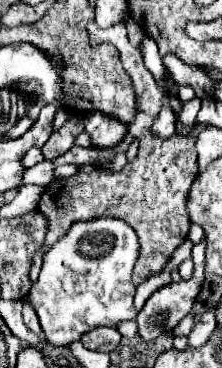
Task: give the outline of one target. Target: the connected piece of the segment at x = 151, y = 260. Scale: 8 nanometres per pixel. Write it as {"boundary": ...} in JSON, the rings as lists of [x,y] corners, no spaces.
{"boundary":[[[94,21],[90,25],[90,35],[92,43],[100,41],[110,41],[112,45],[118,47],[122,65],[126,73],[132,79],[134,91],[136,91],[136,101],[138,101],[138,113],[134,117],[134,123],[130,125],[130,133],[140,137],[140,149],[138,155],[132,163],[126,163],[126,167],[120,173],[106,173],[98,169],[96,165],[84,165],[82,171],[74,177],[66,179],[56,179],[52,181],[42,199],[38,209],[46,215],[48,219],[48,235],[42,247],[54,245],[58,239],[62,239],[70,223],[76,221],[88,221],[94,217],[118,217],[130,223],[130,227],[138,233],[140,239],[140,259],[134,267],[132,281],[138,285],[142,279],[146,279],[148,273],[158,273],[162,267],[168,263],[172,251],[186,239],[188,229],[190,229],[190,219],[186,211],[186,195],[194,183],[198,165],[196,165],[196,135],[194,131],[188,137],[172,135],[168,139],[156,139],[150,135],[150,121],[156,117],[156,113],[162,107],[162,95],[156,87],[154,75],[146,69],[142,61],[140,49],[132,47],[128,41],[126,25],[114,25],[106,31],[102,31]]]}

